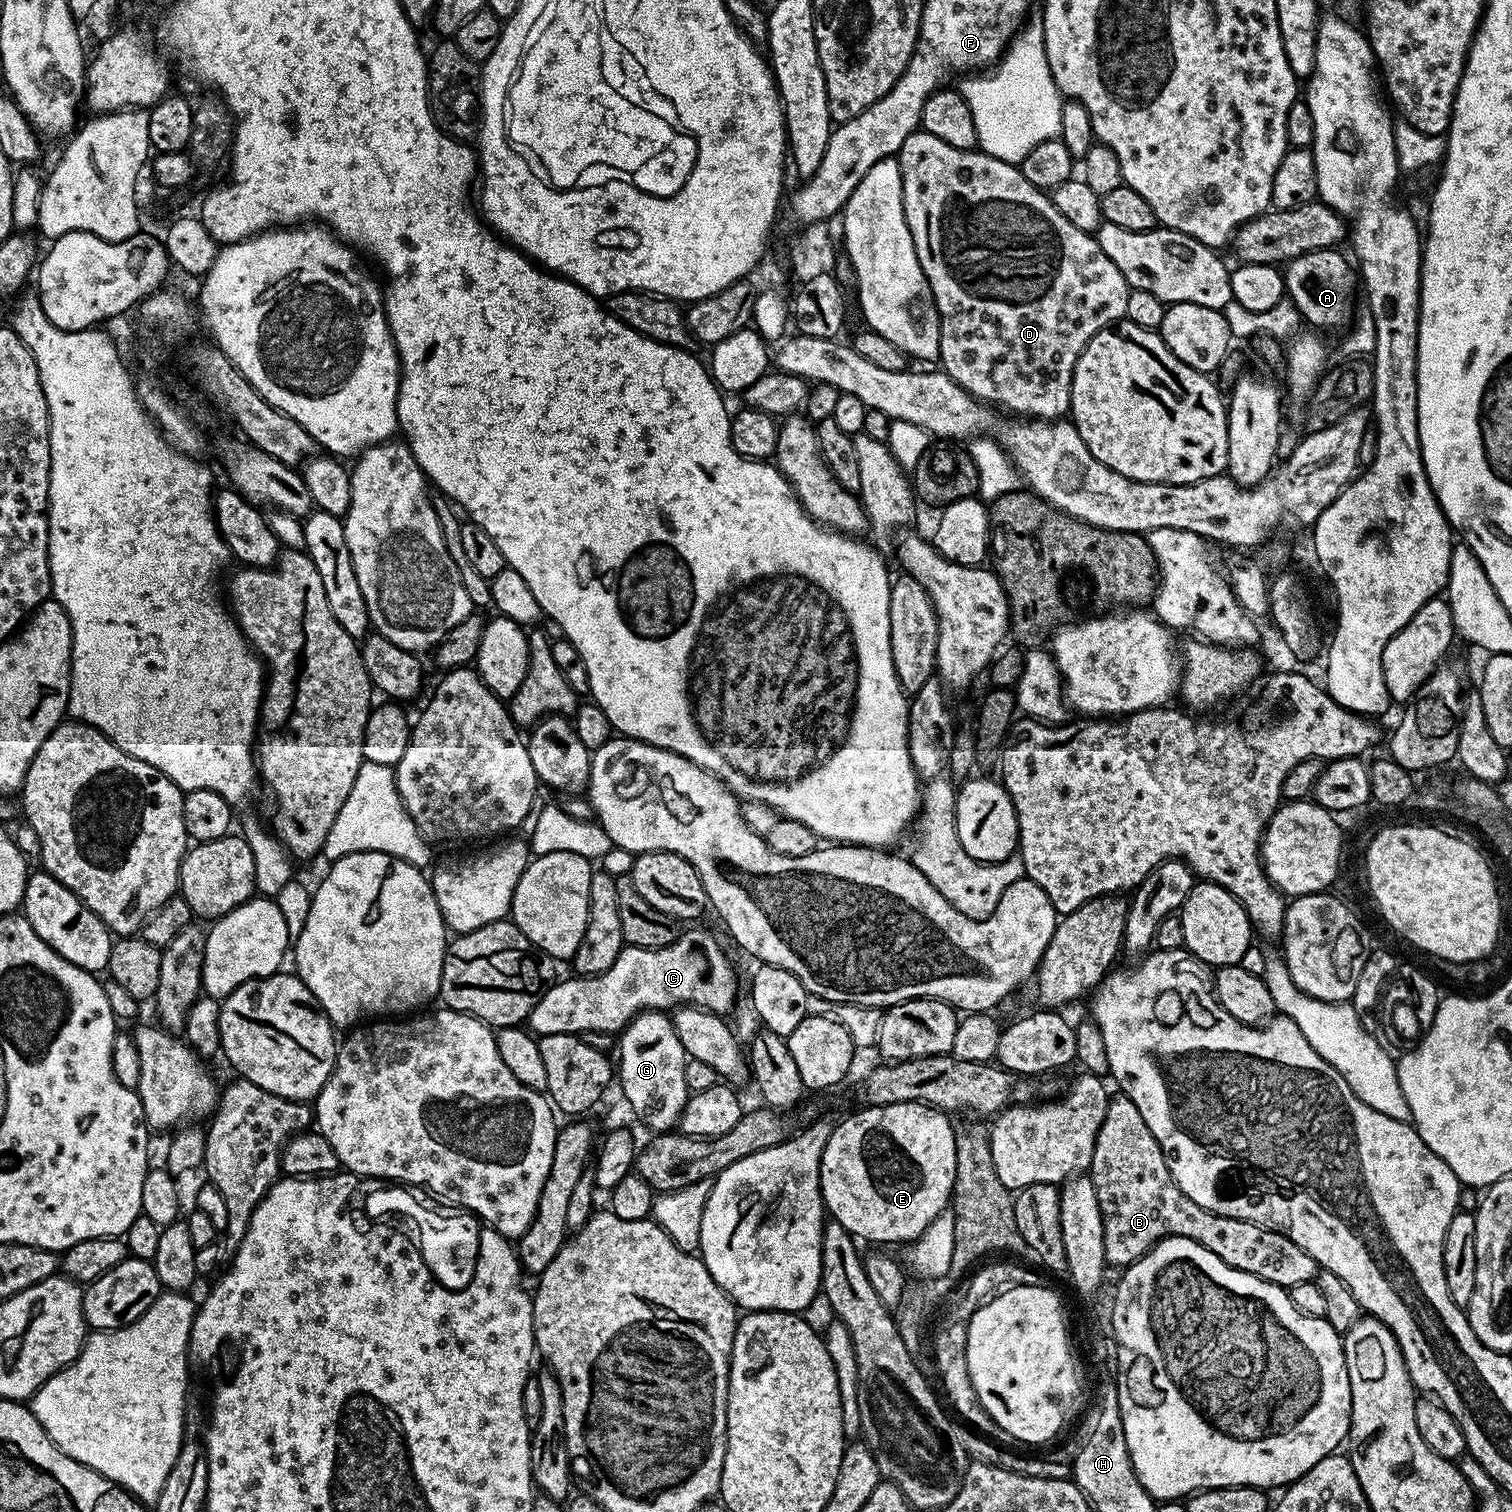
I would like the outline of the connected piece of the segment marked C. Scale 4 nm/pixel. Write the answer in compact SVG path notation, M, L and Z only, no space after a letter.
M692 926L681 931L679 938L670 946L658 950L646 950L625 946L618 954L614 966L600 976L573 975L573 980L561 979L542 994L530 1017L530 1028L537 1037L550 1034L588 1034L584 1032L619 1033L641 1010L672 1010L677 1006L705 1008L708 1012L728 1014L737 1007L736 972L724 953L724 948L704 928Z

